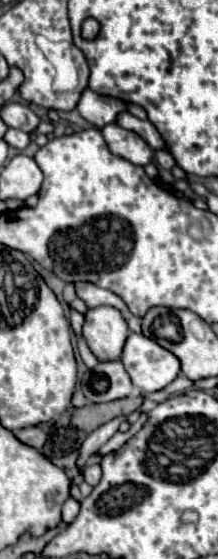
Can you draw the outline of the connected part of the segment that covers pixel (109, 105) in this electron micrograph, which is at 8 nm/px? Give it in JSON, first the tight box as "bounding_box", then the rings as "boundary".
{"bounding_box":[77,88,125,128],"boundary":[[[85,88],[79,98],[77,110],[95,128],[103,128],[103,126],[115,122],[117,114],[125,110],[125,102],[121,102],[119,98],[109,98],[109,96],[103,96],[103,94],[97,94],[97,92]]]}

